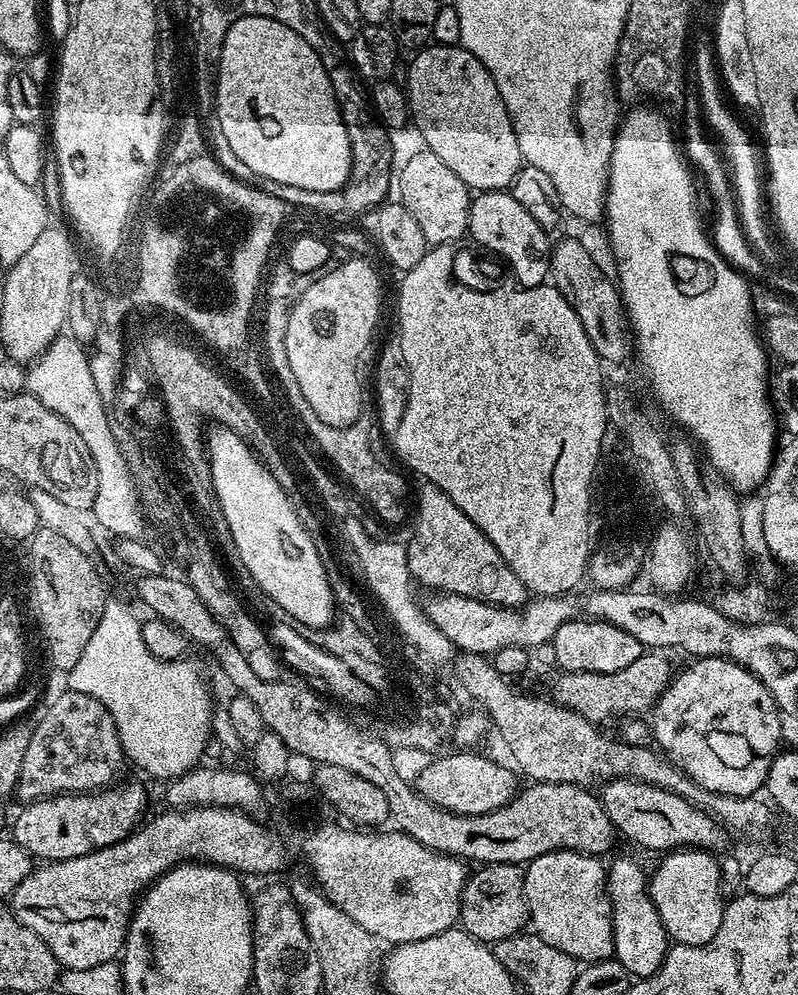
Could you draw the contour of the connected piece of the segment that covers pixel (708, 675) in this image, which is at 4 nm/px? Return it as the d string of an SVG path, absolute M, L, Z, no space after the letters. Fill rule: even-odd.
M723 656L696 658L691 663L685 672L675 673L668 689L656 699L656 707L651 709L650 725L655 747L698 786L718 794L751 797L765 787L768 771L778 755L782 713L770 690L766 690L760 679L741 664L725 660Z

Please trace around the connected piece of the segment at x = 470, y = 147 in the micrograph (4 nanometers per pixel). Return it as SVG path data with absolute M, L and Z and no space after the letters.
M433 43L419 49L413 56L416 57L408 68L406 95L410 120L424 139L423 147L438 154L438 158L442 158L442 162L446 162L446 166L450 166L470 190L481 193L511 189L512 180L522 167L518 138L510 114L498 94L498 86L494 86L494 78L490 78L486 66L482 66L474 54L454 44Z

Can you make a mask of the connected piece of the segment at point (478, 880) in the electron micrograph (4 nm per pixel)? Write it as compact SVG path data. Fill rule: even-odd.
M485 864L475 871L469 875L464 890L460 893L459 923L475 940L495 942L507 936L515 936L525 927L528 916L521 865Z

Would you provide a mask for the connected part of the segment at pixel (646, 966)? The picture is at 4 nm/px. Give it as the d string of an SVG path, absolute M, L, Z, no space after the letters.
M620 856L606 868L608 901L612 903L612 929L614 930L614 958L627 970L629 977L643 978L654 974L662 966L670 947L668 931L658 918L658 910L648 893L646 872L636 860Z

